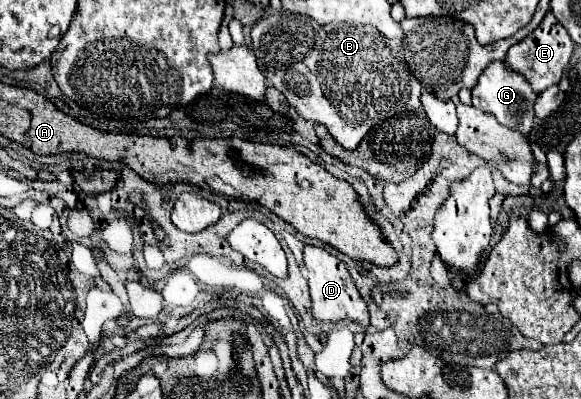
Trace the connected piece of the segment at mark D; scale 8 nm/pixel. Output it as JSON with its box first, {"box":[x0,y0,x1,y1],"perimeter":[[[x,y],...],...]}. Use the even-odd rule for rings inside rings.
{"box":[303,245,369,327],"perimeter":[[[305,245],[303,249],[303,259],[305,259],[305,269],[307,269],[307,279],[309,279],[309,289],[311,289],[311,313],[317,323],[337,323],[337,321],[355,321],[363,327],[369,325],[369,311],[365,301],[361,299],[347,265],[337,259],[335,255],[327,253],[321,247]]]}

